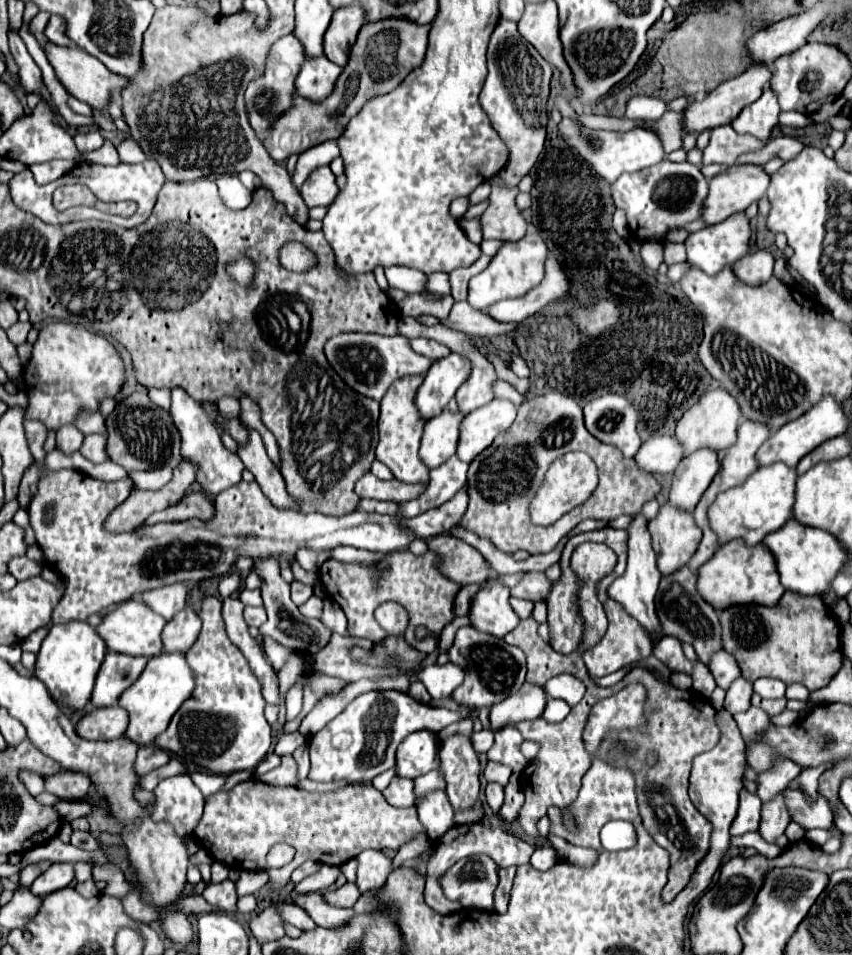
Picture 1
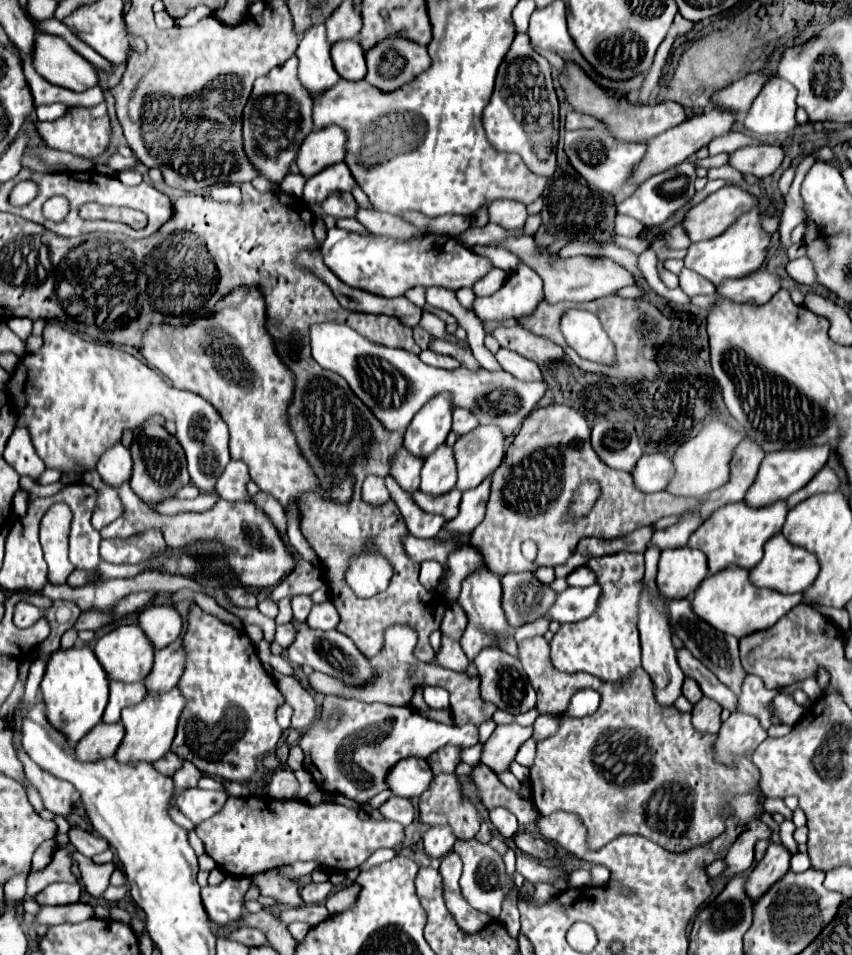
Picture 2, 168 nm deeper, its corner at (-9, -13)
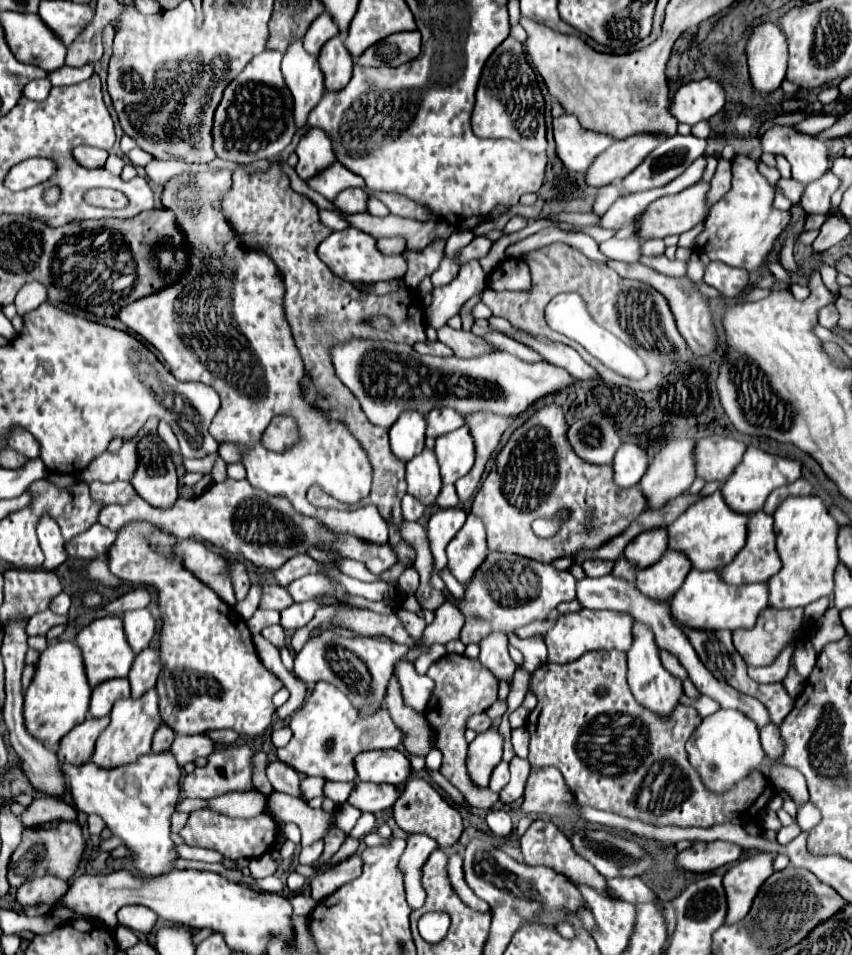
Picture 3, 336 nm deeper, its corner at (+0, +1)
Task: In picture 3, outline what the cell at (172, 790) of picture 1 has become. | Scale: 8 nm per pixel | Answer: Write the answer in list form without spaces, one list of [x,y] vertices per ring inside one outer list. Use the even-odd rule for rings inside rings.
[[[229,746],[227,750],[225,748],[219,748],[217,752],[213,752],[209,756],[209,762],[205,768],[195,768],[195,772],[191,774],[185,774],[183,780],[181,780],[181,790],[187,798],[203,798],[203,800],[209,800],[209,798],[217,798],[217,796],[223,796],[227,792],[247,792],[247,790],[253,790],[253,784],[251,784],[251,758],[253,758],[253,750],[249,746]]]

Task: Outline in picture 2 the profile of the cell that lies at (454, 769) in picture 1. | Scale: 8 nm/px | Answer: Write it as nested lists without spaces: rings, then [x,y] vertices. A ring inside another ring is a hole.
[[[454,772],[434,776],[430,788],[420,796],[418,808],[424,826],[448,826],[456,840],[472,840],[480,830],[480,816],[462,798]]]

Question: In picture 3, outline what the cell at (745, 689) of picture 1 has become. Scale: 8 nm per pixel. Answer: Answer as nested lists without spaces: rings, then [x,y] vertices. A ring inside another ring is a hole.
[[[723,708],[703,718],[699,728],[687,742],[687,754],[693,768],[699,770],[703,782],[717,792],[727,790],[731,784],[745,778],[753,768],[759,768],[759,762],[765,756],[759,742],[757,724],[751,722],[751,718],[747,718],[739,710],[723,710]]]

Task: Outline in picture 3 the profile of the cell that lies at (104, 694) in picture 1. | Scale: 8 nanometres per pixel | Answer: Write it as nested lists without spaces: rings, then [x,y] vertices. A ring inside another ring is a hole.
[[[111,678],[93,688],[91,696],[91,716],[101,718],[107,716],[113,708],[113,702],[119,698],[129,698],[129,680],[127,678]]]

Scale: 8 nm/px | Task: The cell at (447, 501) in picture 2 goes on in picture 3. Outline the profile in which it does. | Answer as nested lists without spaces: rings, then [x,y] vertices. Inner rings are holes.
[[[445,484],[437,496],[437,506],[439,508],[453,508],[459,504],[459,498],[455,494],[455,486],[453,484]]]

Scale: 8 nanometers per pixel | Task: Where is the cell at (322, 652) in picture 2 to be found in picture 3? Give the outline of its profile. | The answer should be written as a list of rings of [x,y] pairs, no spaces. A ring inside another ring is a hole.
[[[323,626],[315,636],[307,640],[303,650],[295,656],[293,672],[305,684],[315,684],[319,680],[335,684],[351,698],[351,702],[355,702],[359,710],[363,710],[363,714],[373,714],[383,704],[383,696],[393,672],[393,664],[409,649],[405,645],[385,642],[379,638],[363,638],[363,636],[345,638],[339,636],[335,630]]]

